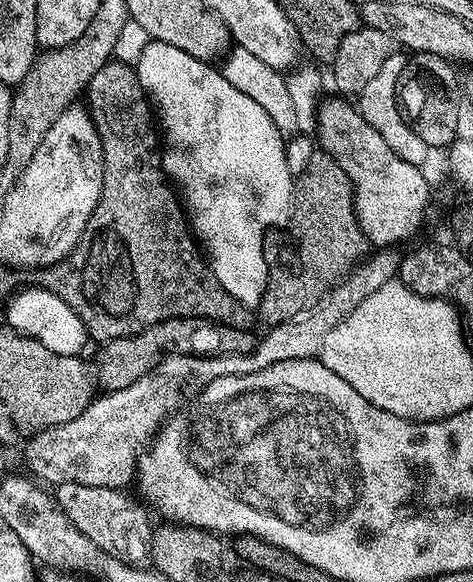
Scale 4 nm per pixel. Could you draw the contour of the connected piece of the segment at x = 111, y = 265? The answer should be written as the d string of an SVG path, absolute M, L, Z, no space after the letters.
M115 58L109 60L102 70L98 70L98 74L94 74L94 78L90 78L87 96L86 107L96 123L104 155L102 194L82 238L72 247L71 254L51 268L39 269L39 287L47 292L57 292L62 302L66 302L66 306L82 318L93 341L107 342L133 336L158 322L183 316L206 318L215 324L234 326L234 330L251 329L252 320L254 324L253 309L238 302L234 294L226 294L224 287L217 282L190 231L185 209L164 175L154 112L148 97L144 95L135 67Z

